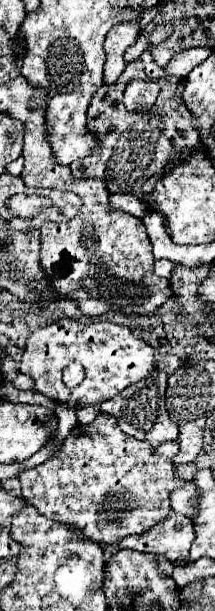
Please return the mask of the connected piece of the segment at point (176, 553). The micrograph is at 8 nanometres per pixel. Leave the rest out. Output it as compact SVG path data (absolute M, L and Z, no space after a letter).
M172 512L170 518L164 518L162 522L158 522L158 526L152 526L142 534L126 536L118 548L164 554L172 564L182 566L188 558L192 540L194 540L192 522L186 516Z

